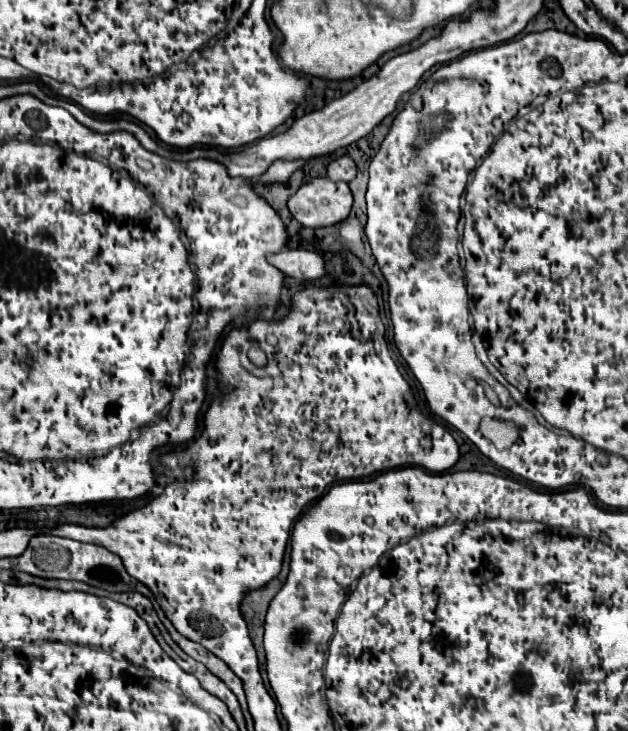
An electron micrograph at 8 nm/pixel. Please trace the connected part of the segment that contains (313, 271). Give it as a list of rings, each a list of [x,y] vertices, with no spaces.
[[[288,249],[278,255],[270,255],[268,261],[280,271],[284,271],[288,277],[294,277],[300,281],[316,281],[328,275],[326,261],[316,251],[304,251],[304,249],[290,251]]]

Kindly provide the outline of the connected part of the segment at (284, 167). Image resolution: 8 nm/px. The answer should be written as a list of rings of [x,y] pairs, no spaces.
[[[280,161],[280,163],[274,163],[266,173],[264,173],[264,177],[260,177],[258,181],[260,183],[274,183],[274,181],[286,181],[298,167],[302,167],[304,163],[284,163],[284,161]]]

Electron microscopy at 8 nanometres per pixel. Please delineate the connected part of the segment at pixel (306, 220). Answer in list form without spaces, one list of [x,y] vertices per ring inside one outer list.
[[[318,177],[304,183],[290,199],[292,217],[304,227],[328,227],[344,221],[350,215],[352,193],[348,183]]]

